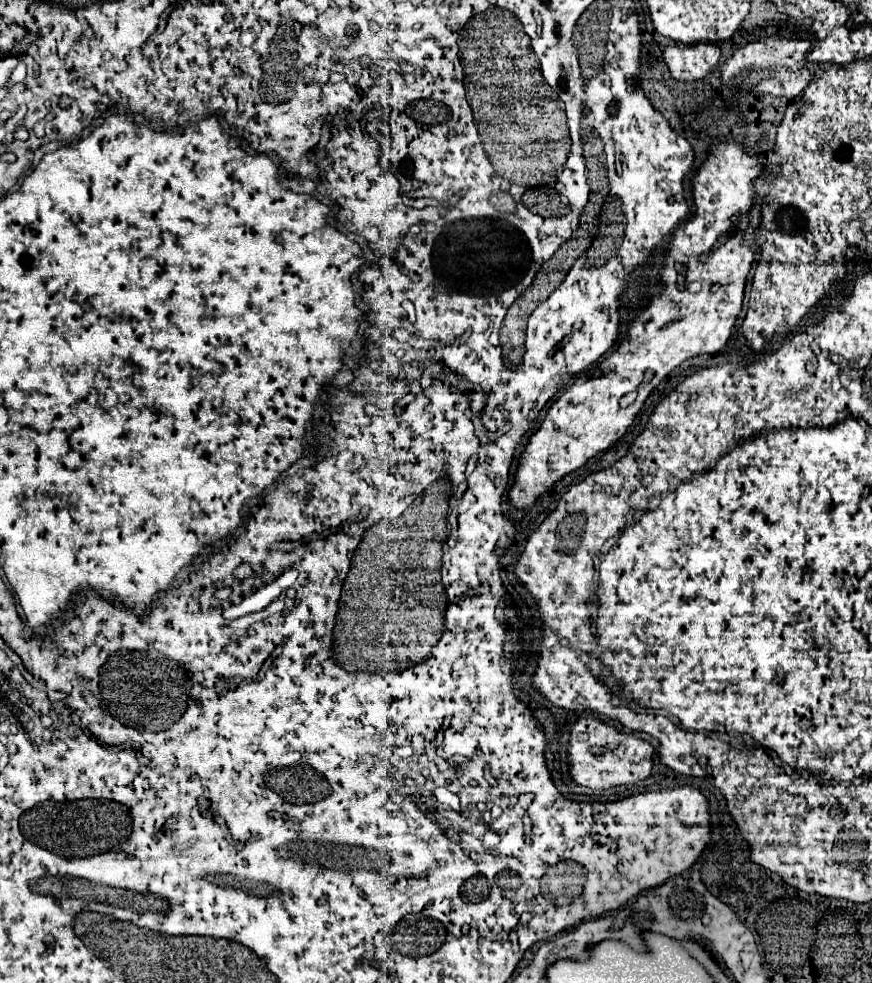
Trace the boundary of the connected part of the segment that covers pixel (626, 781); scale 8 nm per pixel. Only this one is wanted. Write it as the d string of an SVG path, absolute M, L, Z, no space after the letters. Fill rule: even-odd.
M581 719L571 731L567 761L569 777L577 785L589 787L593 791L611 789L619 785L631 785L649 777L653 769L653 747L647 741L635 737L635 733L615 731L613 725L601 723L599 719Z

